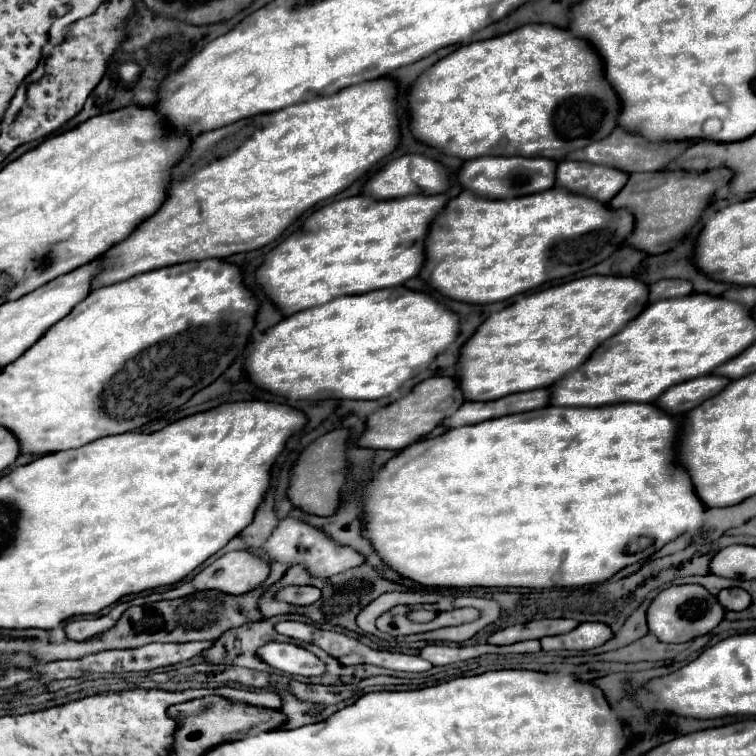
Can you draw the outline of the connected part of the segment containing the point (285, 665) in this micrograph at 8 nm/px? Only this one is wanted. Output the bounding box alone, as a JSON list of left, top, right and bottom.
[257,642,325,676]

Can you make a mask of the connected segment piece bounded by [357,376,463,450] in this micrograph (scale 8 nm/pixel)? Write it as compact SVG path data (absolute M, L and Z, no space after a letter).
M433 376L419 382L409 394L399 400L375 410L365 424L365 432L357 438L357 446L361 448L383 448L383 450L401 450L411 442L427 436L445 416L453 414L463 404L461 394L457 392L457 384L453 378Z

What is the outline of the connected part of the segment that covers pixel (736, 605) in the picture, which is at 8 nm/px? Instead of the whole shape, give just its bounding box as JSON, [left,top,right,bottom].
[719,588,751,612]

